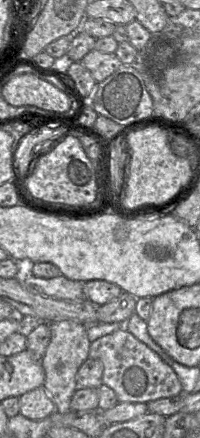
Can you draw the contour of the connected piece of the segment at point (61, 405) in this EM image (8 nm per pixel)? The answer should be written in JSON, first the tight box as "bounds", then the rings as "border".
{"bounds":[41,320,90,414],"border":[[[73,320],[48,322],[51,329],[49,345],[41,358],[45,373],[44,389],[55,403],[55,411],[65,414],[71,410],[70,403],[77,390],[77,373],[89,358],[90,344],[87,326]]]}

